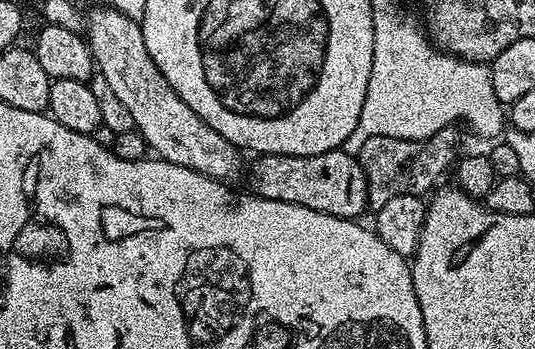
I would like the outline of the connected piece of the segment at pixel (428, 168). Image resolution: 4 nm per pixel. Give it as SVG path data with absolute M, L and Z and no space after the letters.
M450 126L422 140L383 138L382 136L367 138L367 142L363 142L359 159L363 166L363 174L367 178L369 208L373 210L381 208L391 198L400 195L424 197L432 193L442 183L441 175L448 168L450 171L451 165L458 159L457 130L456 127Z

